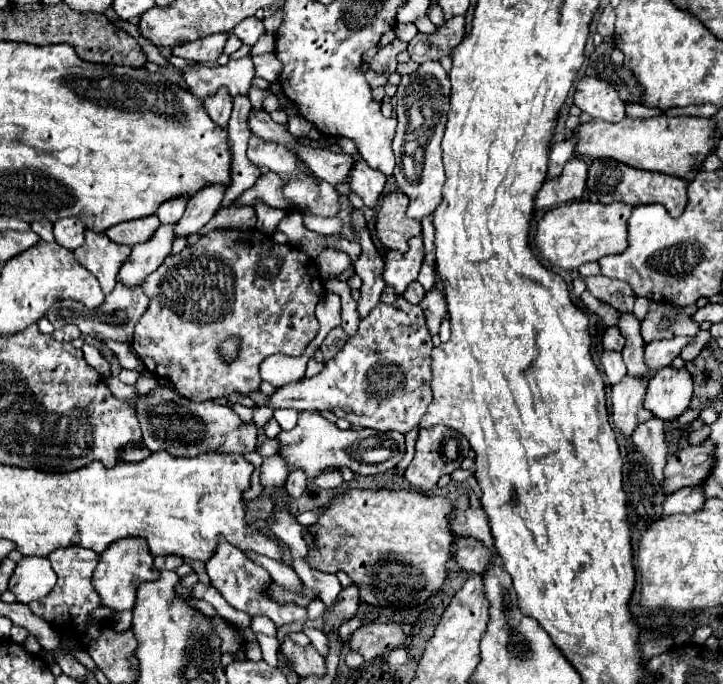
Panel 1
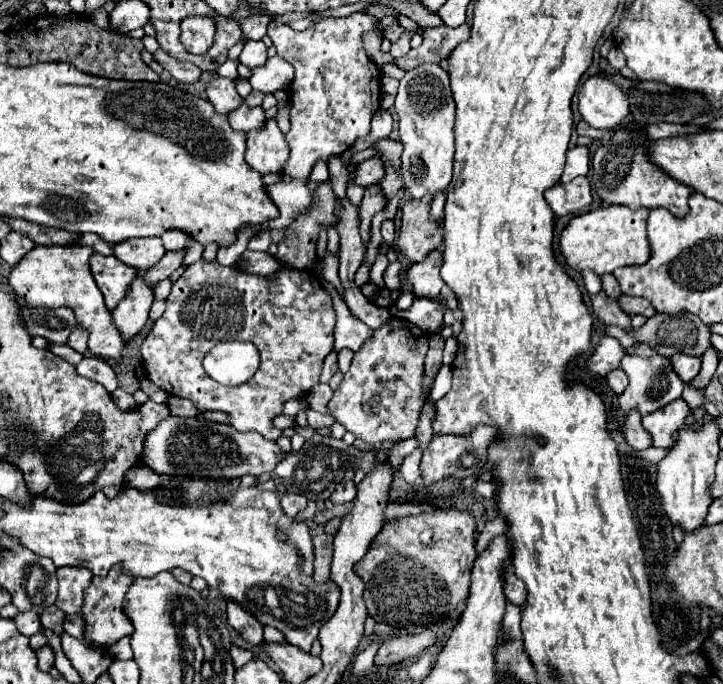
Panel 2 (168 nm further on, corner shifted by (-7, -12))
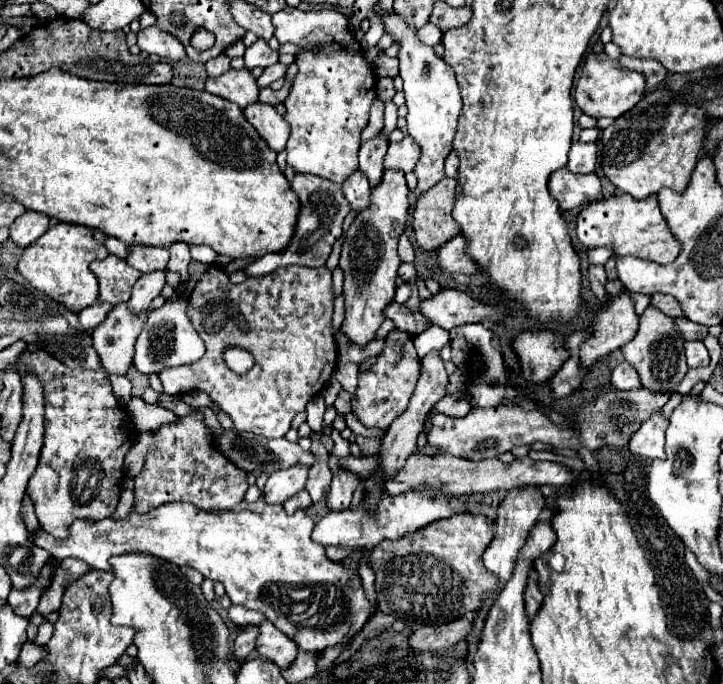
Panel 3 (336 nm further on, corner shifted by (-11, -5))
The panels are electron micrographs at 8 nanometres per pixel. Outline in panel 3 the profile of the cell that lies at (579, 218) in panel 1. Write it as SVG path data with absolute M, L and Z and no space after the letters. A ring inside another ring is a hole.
M623 193L623 197L609 197L603 201L589 203L577 217L577 239L583 247L611 247L615 257L631 255L641 259L651 259L655 263L671 263L679 255L679 241L667 229L667 223L659 211L657 195L647 199L633 199Z

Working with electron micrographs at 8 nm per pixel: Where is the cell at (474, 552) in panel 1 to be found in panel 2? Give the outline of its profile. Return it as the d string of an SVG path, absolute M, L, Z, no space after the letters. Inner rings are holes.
M507 572L507 574L505 574L505 596L507 596L507 600L513 602L515 606L523 606L523 604L525 604L527 588L525 588L525 584L523 584L513 572Z

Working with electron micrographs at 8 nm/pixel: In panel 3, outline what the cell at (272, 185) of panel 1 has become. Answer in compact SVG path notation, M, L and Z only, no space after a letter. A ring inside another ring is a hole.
M285 7L273 15L279 43L317 47L315 51L299 51L295 55L299 73L285 99L285 119L291 125L287 165L291 165L295 173L323 175L335 183L343 183L357 169L359 135L369 121L369 109L377 97L373 67L351 33L349 19L349 15L327 7Z

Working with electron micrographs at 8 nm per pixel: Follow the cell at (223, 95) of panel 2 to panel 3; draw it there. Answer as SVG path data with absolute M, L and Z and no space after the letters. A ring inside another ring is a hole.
M221 53L219 57L207 61L205 67L207 67L209 77L217 77L217 75L223 75L223 73L227 73L231 69L231 59L225 53Z

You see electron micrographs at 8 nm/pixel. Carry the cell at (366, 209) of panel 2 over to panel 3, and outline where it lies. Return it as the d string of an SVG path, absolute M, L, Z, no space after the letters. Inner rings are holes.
M375 135L373 139L365 141L359 149L359 171L367 175L371 189L379 185L383 179L383 155L387 151L387 139Z

